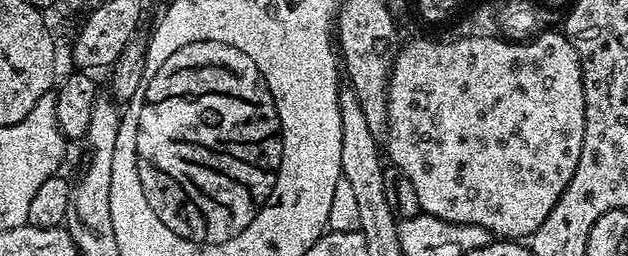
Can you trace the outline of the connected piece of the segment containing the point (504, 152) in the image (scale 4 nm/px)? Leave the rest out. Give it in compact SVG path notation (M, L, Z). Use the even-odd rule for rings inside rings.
M559 30L543 31L534 38L522 42L500 39L499 37L458 37L448 39L415 40L412 44L404 43L400 47L398 54L395 55L395 64L391 67L389 86L387 87L386 159L394 167L402 170L405 178L409 178L409 182L413 182L413 191L417 194L417 202L420 209L426 215L436 216L445 222L461 222L462 224L472 224L473 226L485 226L485 230L489 230L497 238L530 238L533 230L537 230L537 226L541 226L541 222L545 222L545 218L549 218L549 210L553 210L553 206L557 206L557 198L561 198L565 186L569 186L569 182L573 178L573 170L577 170L577 162L581 158L581 142L585 138L585 90L583 89L583 71L581 70L581 61L579 61L577 50L573 50L571 43L568 42L566 36Z

